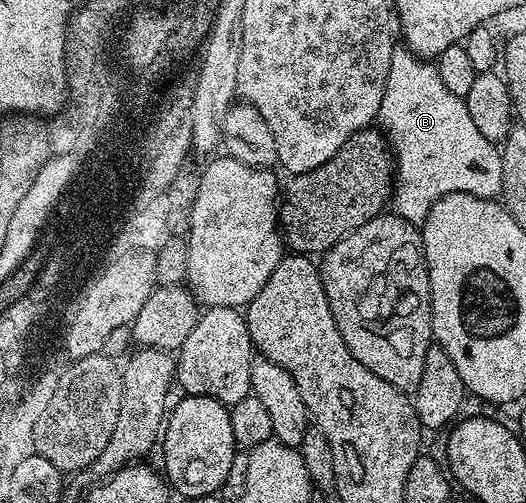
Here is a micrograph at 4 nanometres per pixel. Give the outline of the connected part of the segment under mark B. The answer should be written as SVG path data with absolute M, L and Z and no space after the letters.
M396 47L393 51L393 59L389 63L389 79L385 83L385 91L381 95L381 107L379 108L378 124L381 126L382 132L389 138L389 144L393 150L395 158L395 187L393 190L393 211L401 219L405 219L409 223L422 226L423 220L429 215L429 211L433 207L433 203L437 203L437 199L441 199L450 193L464 193L465 195L477 195L478 197L486 197L495 199L500 196L502 191L501 181L501 163L500 150L497 148L496 142L485 139L485 135L481 135L481 131L477 131L477 126L473 124L473 118L469 115L469 107L466 100L457 95L452 95L445 83L441 83L441 75L437 75L434 64L430 60L417 57L410 49L406 47Z

